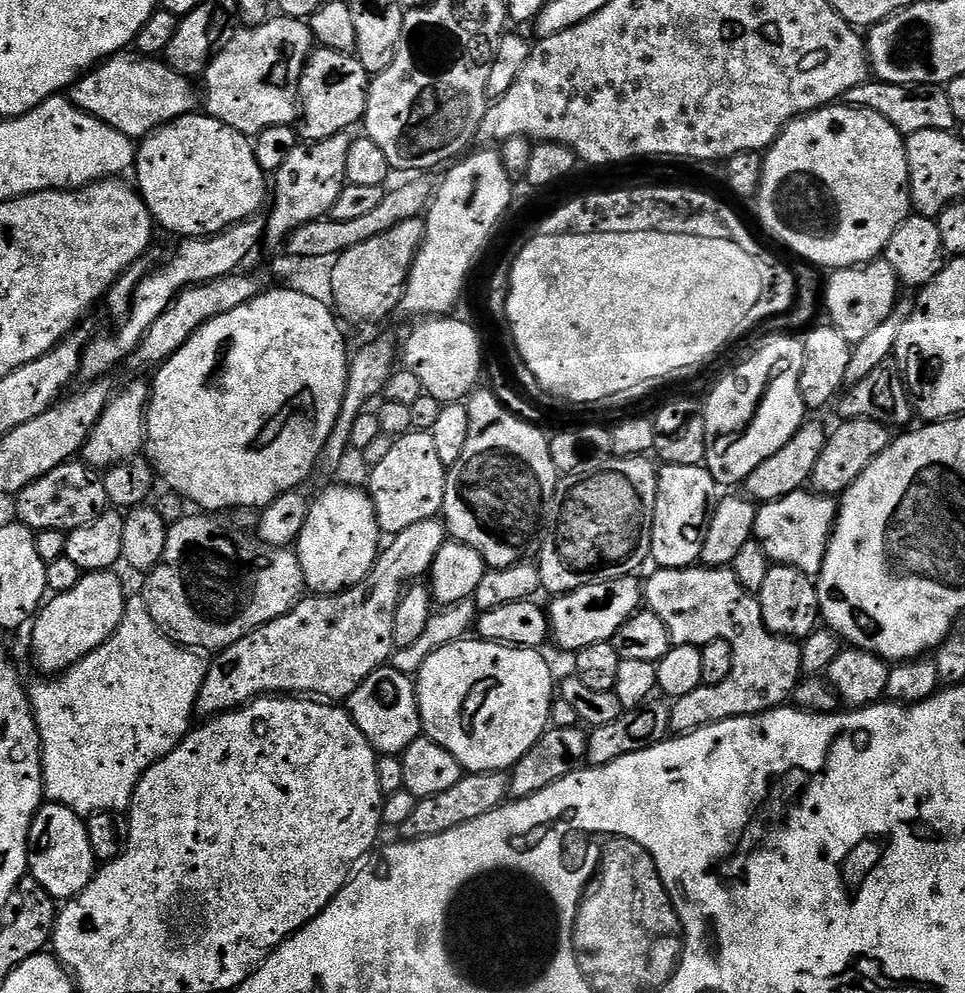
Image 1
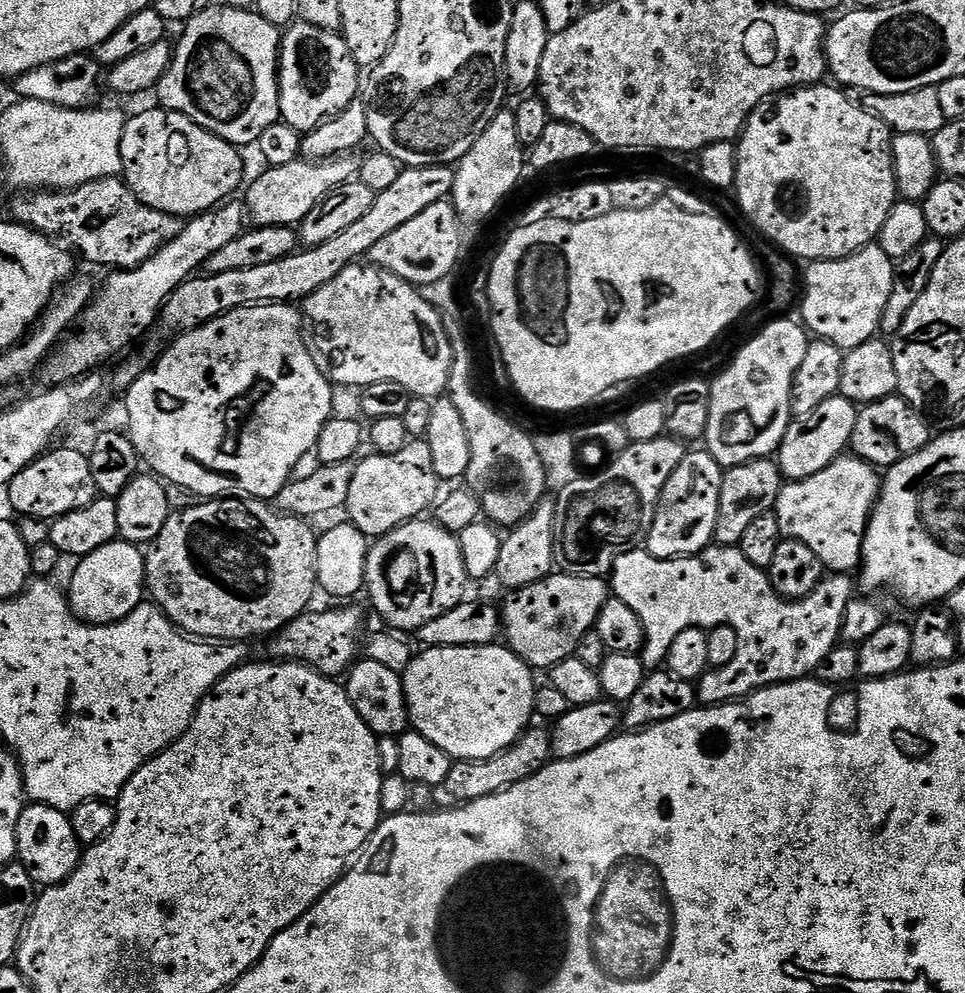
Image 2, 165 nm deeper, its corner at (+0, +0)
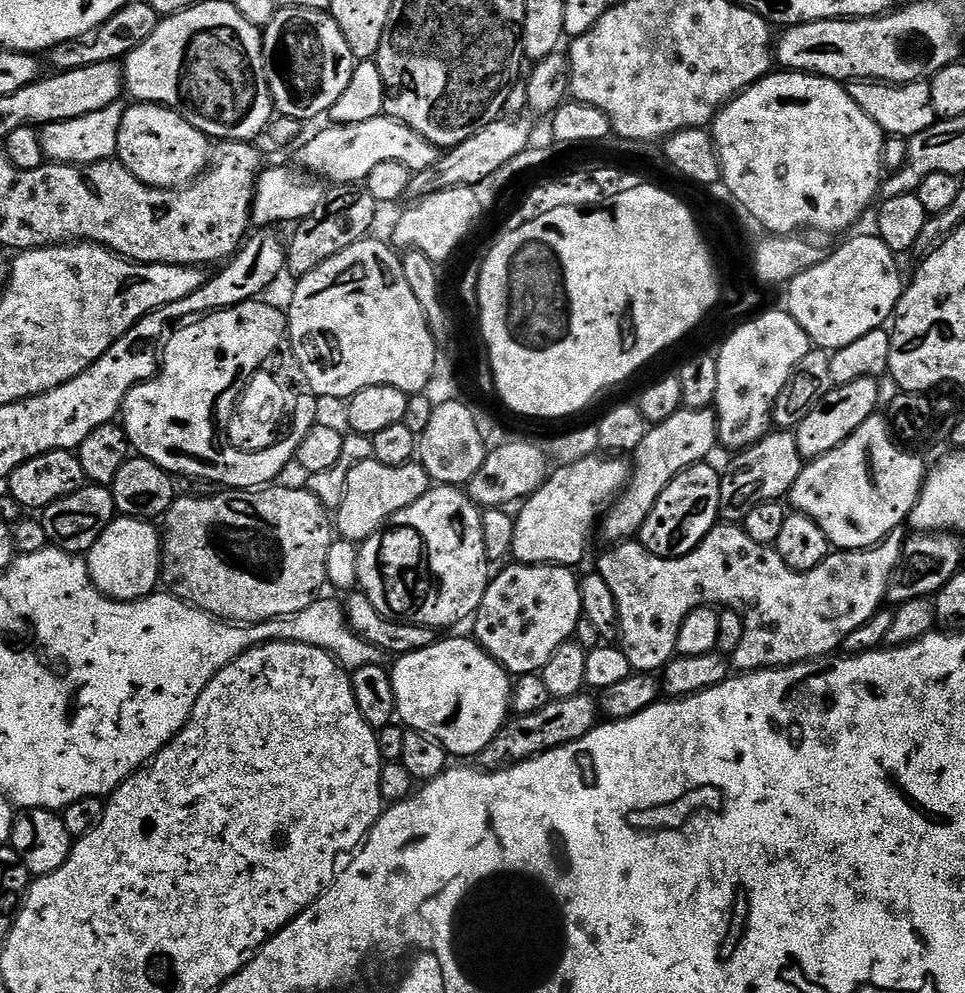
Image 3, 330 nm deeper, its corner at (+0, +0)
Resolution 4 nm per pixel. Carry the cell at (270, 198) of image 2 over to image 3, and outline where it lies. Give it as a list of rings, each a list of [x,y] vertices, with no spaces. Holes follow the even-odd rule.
[[[382,114],[378,118],[370,118],[370,122],[327,127],[322,129],[313,140],[305,139],[299,145],[301,148],[296,160],[301,164],[299,165],[301,169],[309,168],[304,170],[311,173],[313,177],[323,178],[329,185],[336,184],[332,186],[359,185],[356,183],[359,180],[360,183],[367,181],[370,170],[375,170],[382,162],[399,162],[412,173],[421,172],[426,170],[426,166],[434,166],[434,162],[438,162],[442,155],[441,149],[435,144],[429,143],[392,116]]]

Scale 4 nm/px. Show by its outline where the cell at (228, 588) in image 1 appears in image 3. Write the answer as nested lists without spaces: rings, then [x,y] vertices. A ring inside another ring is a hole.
[[[265,486],[259,490],[228,490],[223,494],[217,496],[202,496],[197,498],[195,495],[188,494],[188,496],[181,495],[179,498],[173,500],[167,516],[162,520],[162,584],[171,595],[178,597],[186,604],[191,604],[193,608],[200,608],[203,612],[209,612],[211,616],[216,617],[217,620],[247,626],[249,624],[264,624],[268,620],[282,620],[285,616],[293,616],[302,610],[306,610],[315,602],[321,595],[320,587],[325,587],[328,575],[326,574],[326,554],[330,554],[330,546],[334,542],[334,520],[330,515],[329,509],[322,506],[322,502],[312,492],[308,491],[307,487],[300,486],[300,488],[276,488],[280,486]]]

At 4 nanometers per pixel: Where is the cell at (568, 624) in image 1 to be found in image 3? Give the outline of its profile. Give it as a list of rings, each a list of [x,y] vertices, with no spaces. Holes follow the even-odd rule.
[[[513,563],[513,568],[504,568],[488,581],[488,589],[474,617],[474,639],[504,671],[513,677],[538,674],[550,662],[554,650],[576,635],[576,627],[582,619],[580,611],[580,583],[573,569],[559,564]]]

